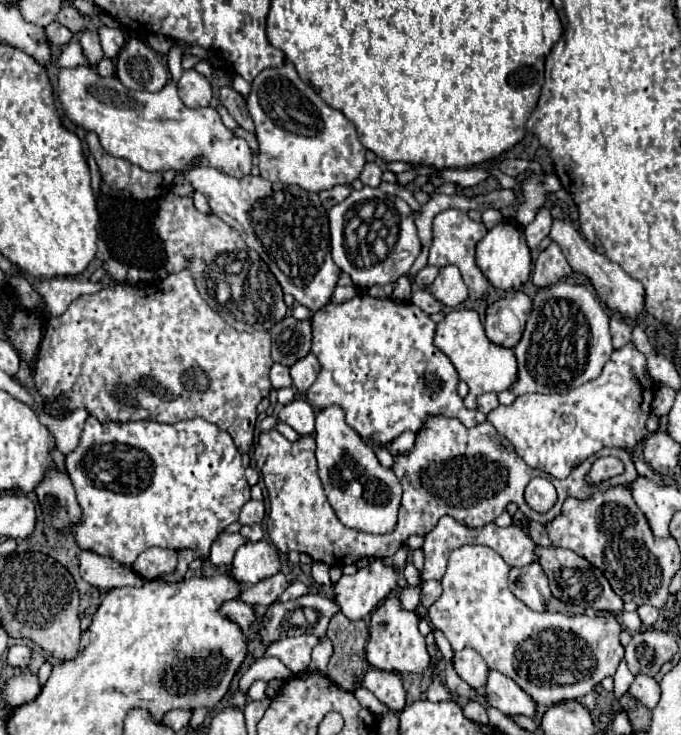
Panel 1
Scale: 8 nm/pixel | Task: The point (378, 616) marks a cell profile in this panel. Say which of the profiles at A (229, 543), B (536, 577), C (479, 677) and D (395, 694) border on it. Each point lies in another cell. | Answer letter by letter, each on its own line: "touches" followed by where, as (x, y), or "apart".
A: apart
B: apart
C: apart
D: touches (385, 669)

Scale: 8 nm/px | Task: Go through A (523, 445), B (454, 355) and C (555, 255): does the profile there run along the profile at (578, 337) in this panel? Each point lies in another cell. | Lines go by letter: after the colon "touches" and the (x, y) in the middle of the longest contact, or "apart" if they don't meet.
A: touches (573, 387)
B: touches (517, 367)
C: touches (553, 283)

